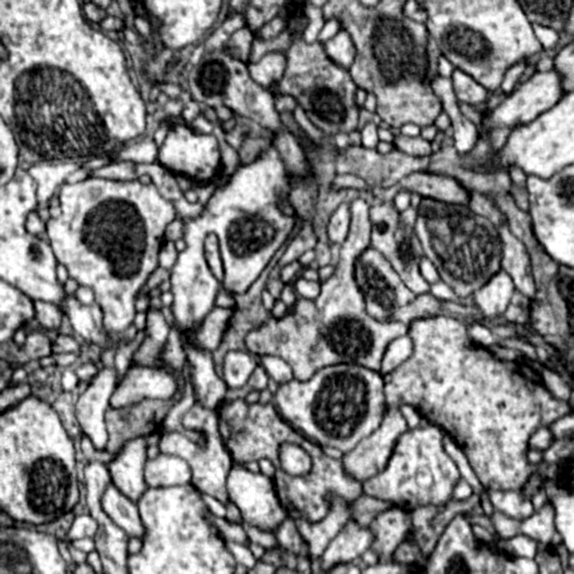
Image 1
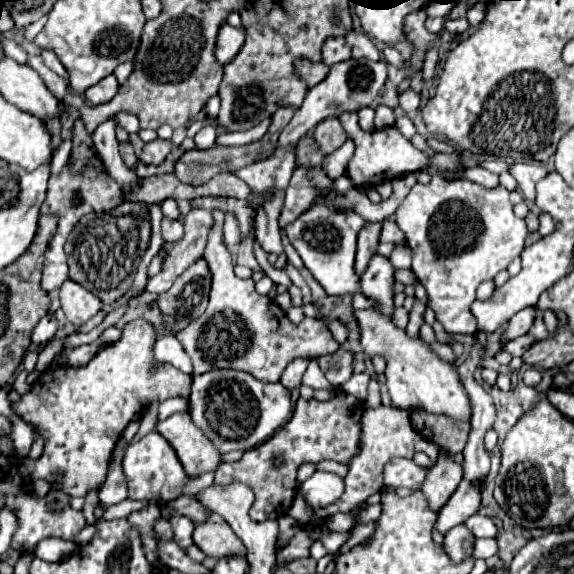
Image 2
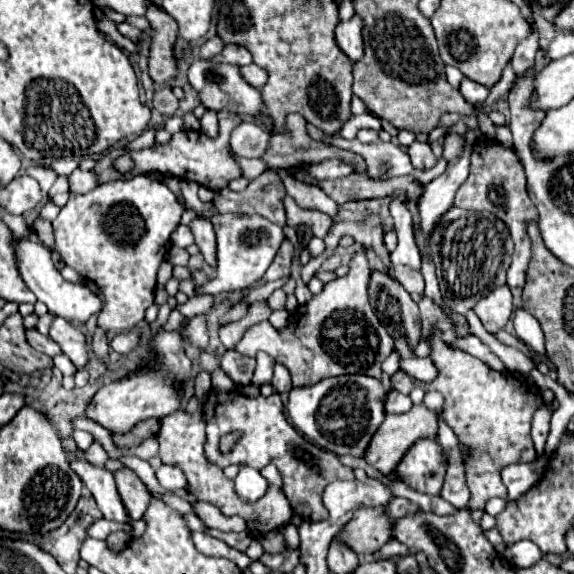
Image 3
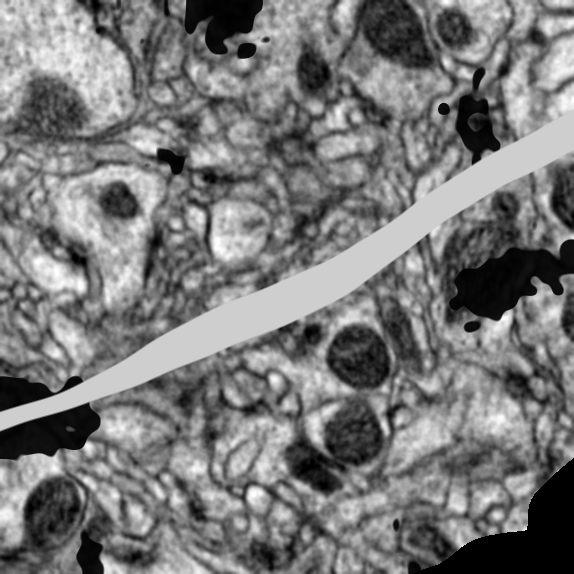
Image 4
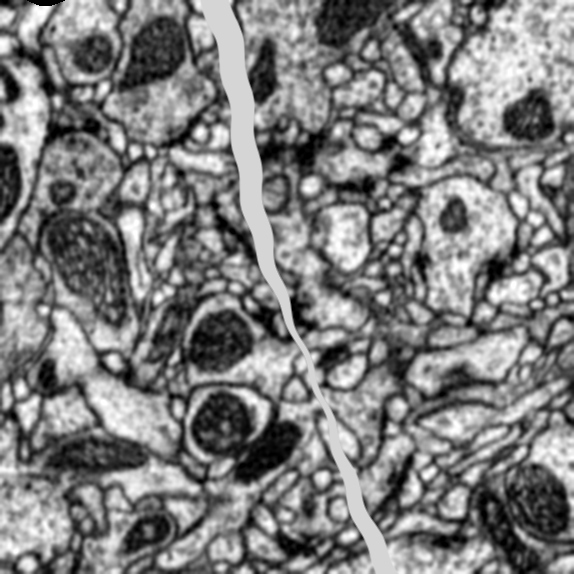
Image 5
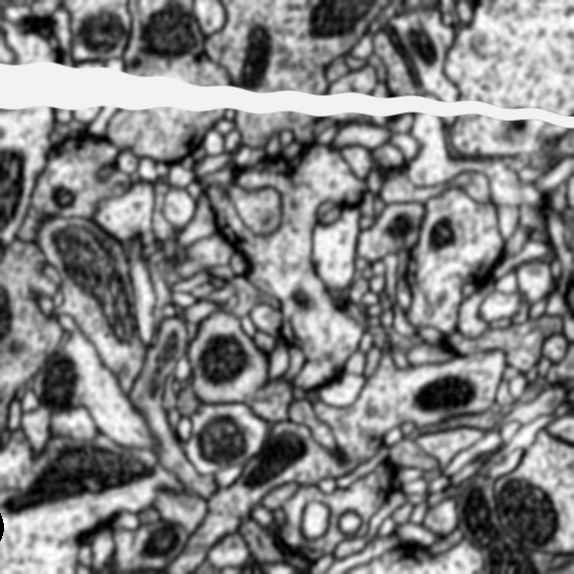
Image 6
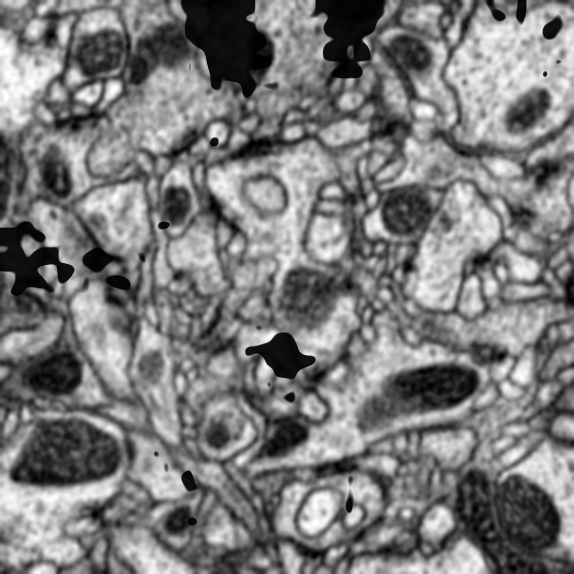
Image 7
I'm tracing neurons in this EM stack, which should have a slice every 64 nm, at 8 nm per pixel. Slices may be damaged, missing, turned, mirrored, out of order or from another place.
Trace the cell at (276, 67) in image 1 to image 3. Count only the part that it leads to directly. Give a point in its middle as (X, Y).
(256, 76)

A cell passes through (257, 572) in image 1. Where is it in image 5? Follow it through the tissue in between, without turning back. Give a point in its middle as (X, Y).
(260, 547)

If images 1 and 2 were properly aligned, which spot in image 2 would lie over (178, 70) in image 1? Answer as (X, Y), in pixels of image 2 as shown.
(395, 70)

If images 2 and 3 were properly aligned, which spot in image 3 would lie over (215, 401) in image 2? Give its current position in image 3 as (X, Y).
(358, 401)

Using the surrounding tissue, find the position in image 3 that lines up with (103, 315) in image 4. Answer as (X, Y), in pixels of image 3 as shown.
(110, 329)

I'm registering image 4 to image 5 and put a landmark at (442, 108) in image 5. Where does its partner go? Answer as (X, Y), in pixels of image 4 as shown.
(136, 103)

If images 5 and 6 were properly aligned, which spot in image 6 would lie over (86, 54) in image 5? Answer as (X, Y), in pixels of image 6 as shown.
(99, 30)

